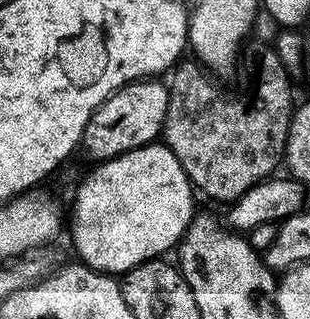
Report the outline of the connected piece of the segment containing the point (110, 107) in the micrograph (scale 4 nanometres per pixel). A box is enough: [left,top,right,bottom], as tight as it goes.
[80,79,168,162]

